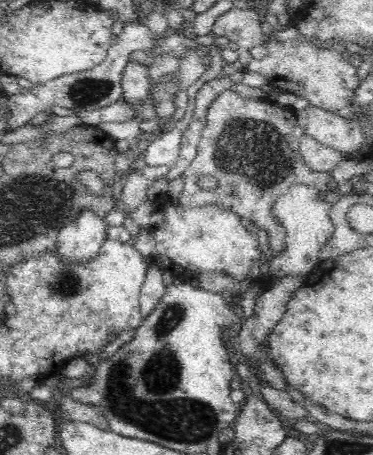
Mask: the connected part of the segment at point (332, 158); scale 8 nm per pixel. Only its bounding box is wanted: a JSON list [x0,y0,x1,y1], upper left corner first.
[299,134,346,174]

